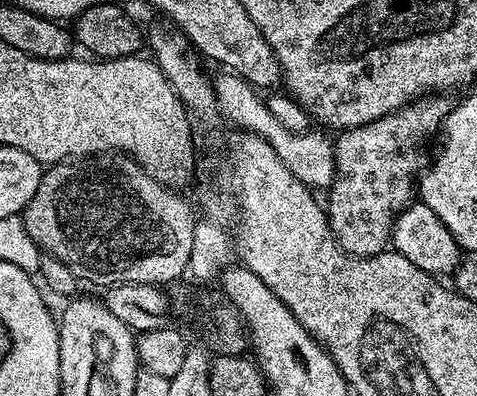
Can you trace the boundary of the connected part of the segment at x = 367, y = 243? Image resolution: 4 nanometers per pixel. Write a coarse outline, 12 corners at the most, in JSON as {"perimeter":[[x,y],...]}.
{"perimeter":[[446,97],[335,137],[326,211],[349,256],[389,247]]}

